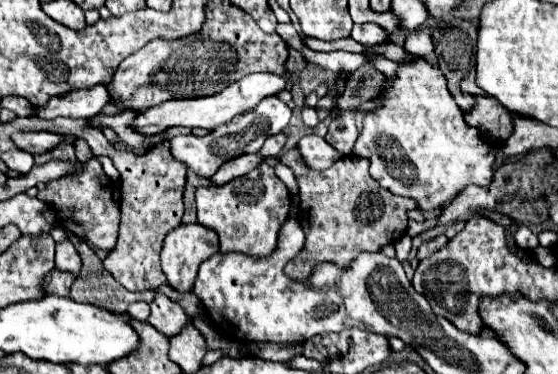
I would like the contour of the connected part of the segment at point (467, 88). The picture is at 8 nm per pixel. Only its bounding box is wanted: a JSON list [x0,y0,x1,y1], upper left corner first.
[461,67,489,96]

